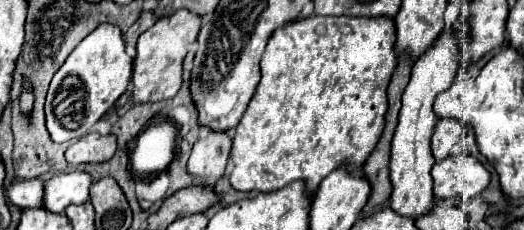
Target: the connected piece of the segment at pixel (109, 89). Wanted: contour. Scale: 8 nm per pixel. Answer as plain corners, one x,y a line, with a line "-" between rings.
99,24
65,60
53,76
45,102
47,128
55,142
77,140
105,116
115,100
127,90
131,78
131,58
125,52
121,30
115,24

